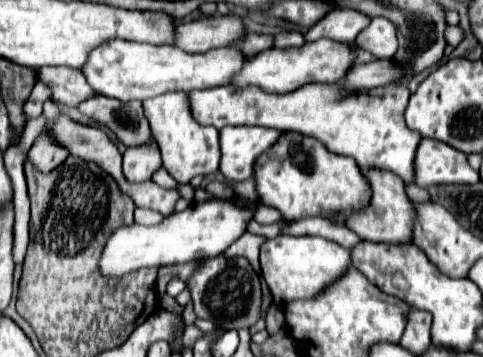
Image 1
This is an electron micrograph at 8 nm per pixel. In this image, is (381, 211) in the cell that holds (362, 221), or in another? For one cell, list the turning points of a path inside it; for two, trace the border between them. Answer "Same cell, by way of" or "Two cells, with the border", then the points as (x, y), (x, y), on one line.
Same cell, by way of (372, 217)

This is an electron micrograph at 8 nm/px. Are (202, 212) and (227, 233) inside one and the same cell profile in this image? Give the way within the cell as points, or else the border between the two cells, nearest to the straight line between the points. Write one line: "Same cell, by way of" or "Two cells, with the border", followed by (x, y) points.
Same cell, by way of (214, 223)

